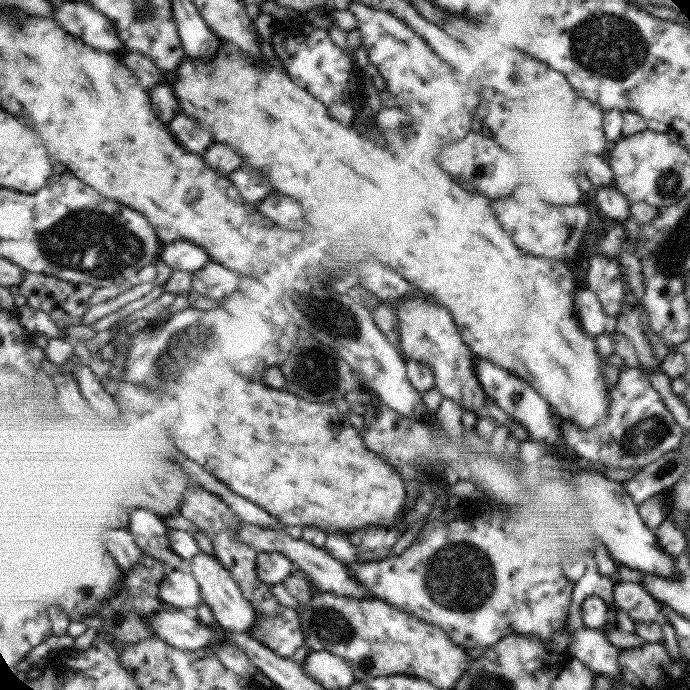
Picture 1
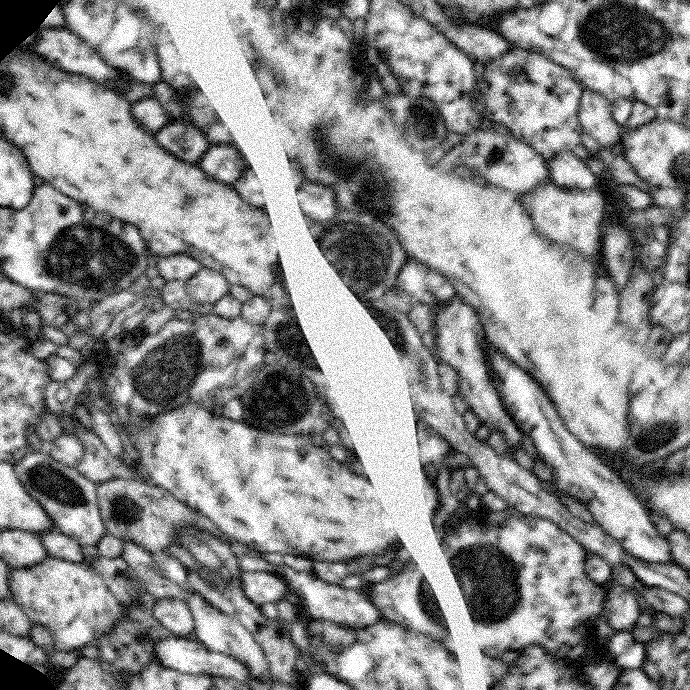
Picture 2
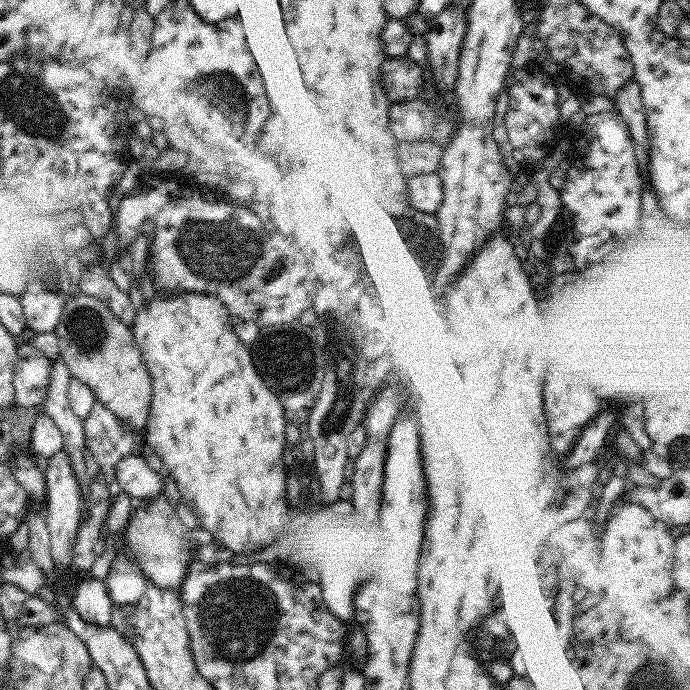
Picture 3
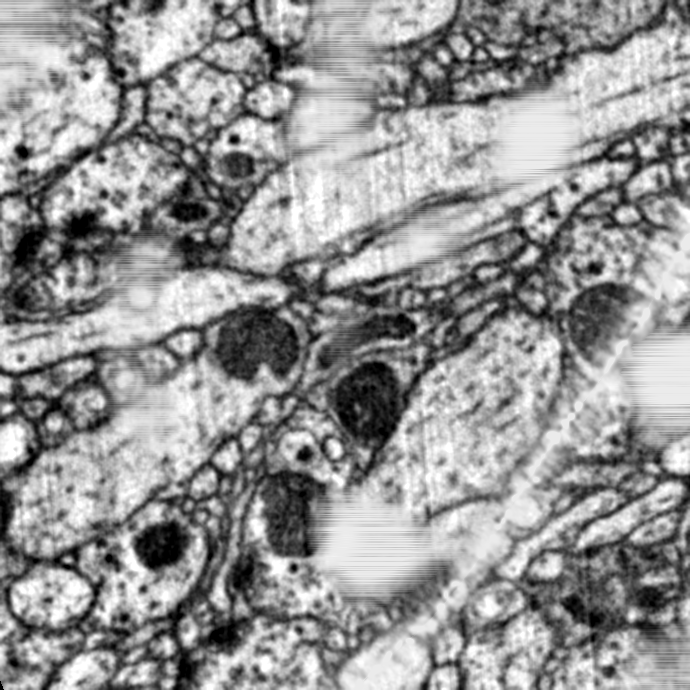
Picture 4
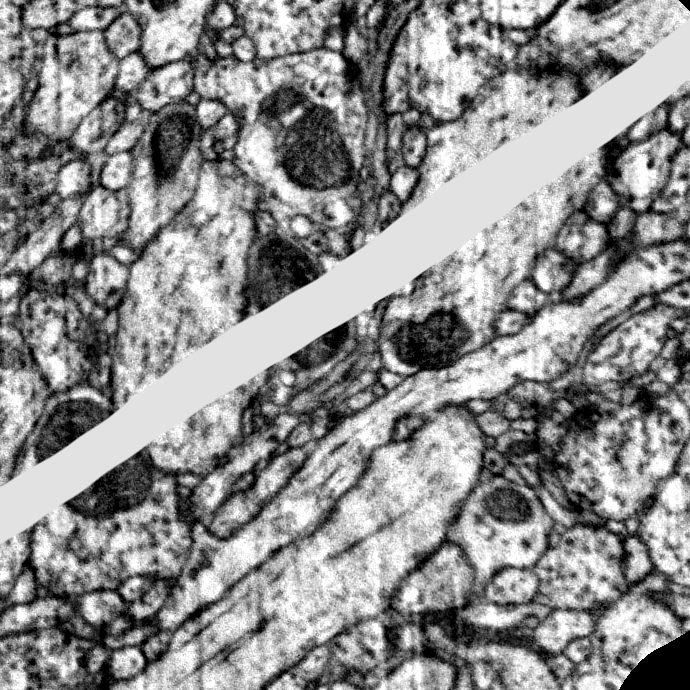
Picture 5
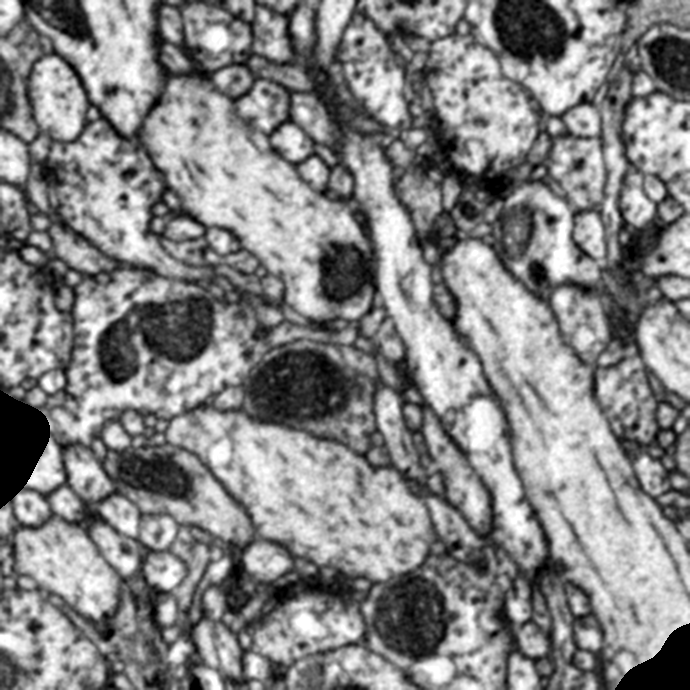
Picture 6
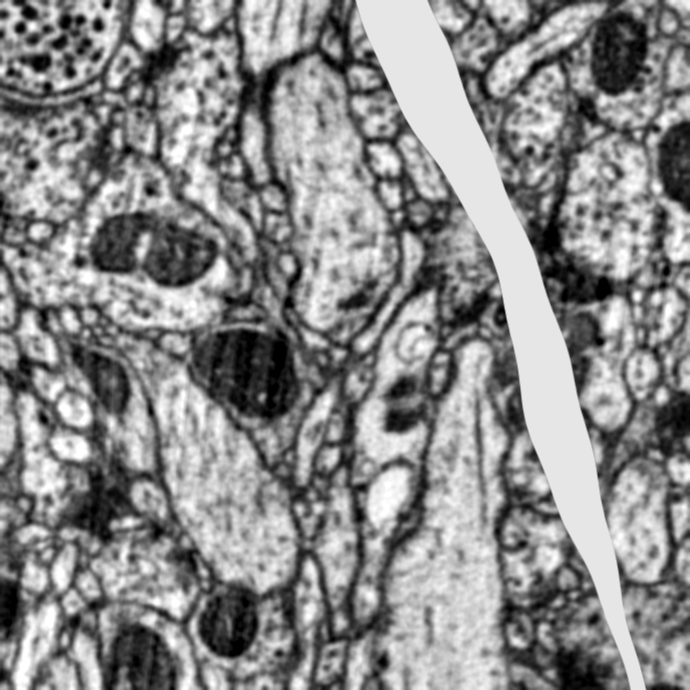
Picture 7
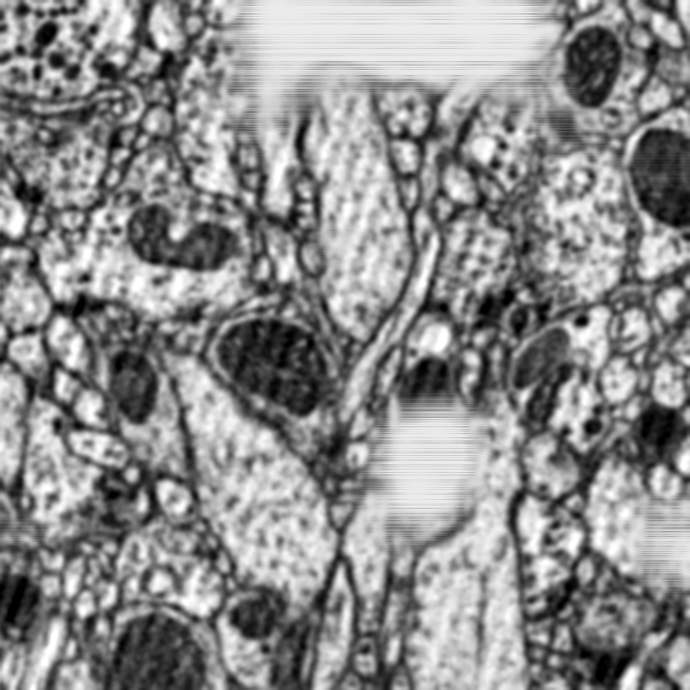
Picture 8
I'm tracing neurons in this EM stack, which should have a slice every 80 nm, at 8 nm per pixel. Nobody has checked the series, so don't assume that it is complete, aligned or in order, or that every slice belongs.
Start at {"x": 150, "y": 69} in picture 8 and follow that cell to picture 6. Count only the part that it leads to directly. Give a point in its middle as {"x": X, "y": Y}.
{"x": 13, "y": 201}

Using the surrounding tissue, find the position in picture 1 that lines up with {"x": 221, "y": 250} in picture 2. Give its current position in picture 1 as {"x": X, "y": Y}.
{"x": 222, "y": 244}

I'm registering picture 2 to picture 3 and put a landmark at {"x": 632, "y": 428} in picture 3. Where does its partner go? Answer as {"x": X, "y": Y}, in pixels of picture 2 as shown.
{"x": 637, "y": 189}

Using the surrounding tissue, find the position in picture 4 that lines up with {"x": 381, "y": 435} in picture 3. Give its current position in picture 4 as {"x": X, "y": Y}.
{"x": 389, "y": 278}

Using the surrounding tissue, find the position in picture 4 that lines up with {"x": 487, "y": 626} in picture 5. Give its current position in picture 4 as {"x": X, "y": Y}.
{"x": 303, "y": 68}

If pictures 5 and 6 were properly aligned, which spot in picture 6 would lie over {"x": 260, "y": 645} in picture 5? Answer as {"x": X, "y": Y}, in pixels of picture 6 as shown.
{"x": 601, "y": 494}

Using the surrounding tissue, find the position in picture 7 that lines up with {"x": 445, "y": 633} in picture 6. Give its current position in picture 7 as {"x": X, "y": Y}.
{"x": 249, "y": 652}

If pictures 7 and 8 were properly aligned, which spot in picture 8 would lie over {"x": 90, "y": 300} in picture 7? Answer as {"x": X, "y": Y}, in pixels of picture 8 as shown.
{"x": 122, "y": 288}

